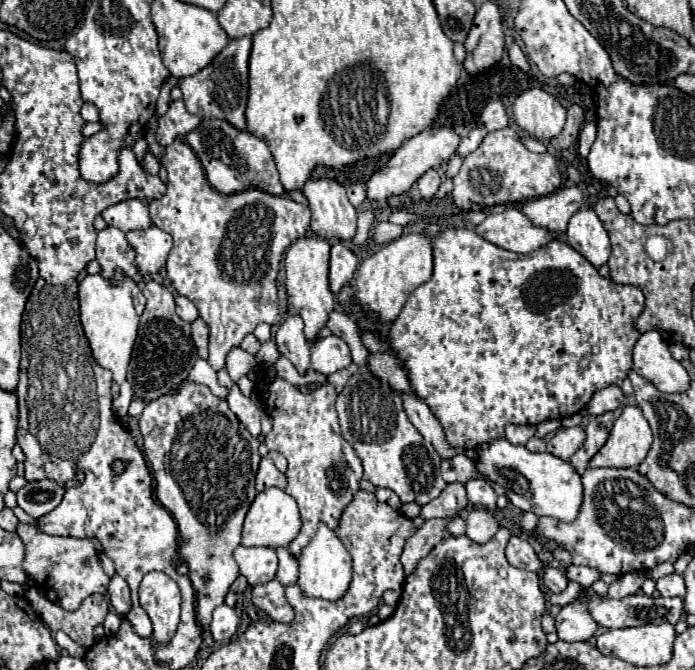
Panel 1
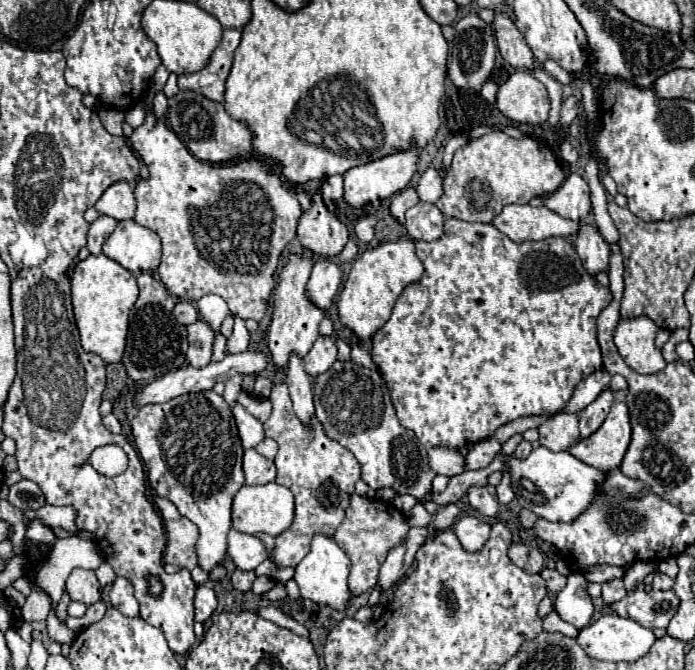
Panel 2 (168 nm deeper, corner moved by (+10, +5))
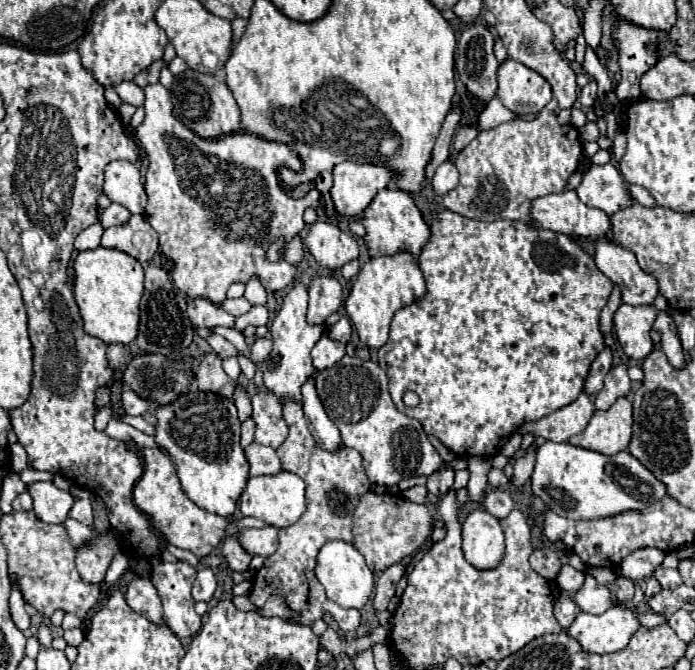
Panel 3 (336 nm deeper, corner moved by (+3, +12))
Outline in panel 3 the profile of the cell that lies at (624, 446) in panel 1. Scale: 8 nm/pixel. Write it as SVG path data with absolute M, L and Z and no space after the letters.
M619 398L609 410L595 412L585 432L573 436L569 442L605 456L627 450L631 440L631 402Z

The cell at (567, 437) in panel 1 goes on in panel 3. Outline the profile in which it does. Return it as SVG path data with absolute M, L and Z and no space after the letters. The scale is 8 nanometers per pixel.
M581 392L579 398L567 404L565 408L559 408L557 412L551 412L541 420L523 424L521 432L523 434L531 432L535 436L543 436L545 440L553 440L553 442L569 442L571 436L577 436L587 428L593 412L595 406L591 398L585 392Z

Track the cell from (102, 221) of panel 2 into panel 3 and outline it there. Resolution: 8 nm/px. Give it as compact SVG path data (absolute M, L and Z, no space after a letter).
M113 202L109 208L105 208L105 210L101 212L99 222L101 222L103 228L111 228L111 226L119 226L119 224L127 222L129 216L131 216L131 214L129 214L127 208L123 208L121 204L115 204L115 202Z

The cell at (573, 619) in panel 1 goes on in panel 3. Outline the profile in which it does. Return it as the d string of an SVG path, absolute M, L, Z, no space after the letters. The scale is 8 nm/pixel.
M585 572L585 582L575 592L573 602L579 606L581 612L587 614L603 614L607 608L613 606L611 592L607 590L607 586L601 586L589 572Z

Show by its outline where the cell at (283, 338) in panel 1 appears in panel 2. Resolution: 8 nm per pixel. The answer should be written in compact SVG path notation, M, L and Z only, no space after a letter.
M292 355L286 369L286 385L290 389L290 397L294 403L294 413L300 423L308 425L314 419L314 403L312 403L312 377L304 371L302 361Z

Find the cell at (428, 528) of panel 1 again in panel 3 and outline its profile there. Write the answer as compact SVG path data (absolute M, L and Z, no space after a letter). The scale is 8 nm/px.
M395 562L379 576L377 586L375 586L375 600L373 600L375 610L385 610L387 608L389 600L395 594L395 586L401 580L401 576L405 574L405 570L407 570L407 566L403 562Z

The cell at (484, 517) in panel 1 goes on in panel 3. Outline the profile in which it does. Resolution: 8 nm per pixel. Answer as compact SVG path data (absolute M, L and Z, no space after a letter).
M485 510L471 512L463 522L463 554L479 570L499 566L505 542L495 516Z

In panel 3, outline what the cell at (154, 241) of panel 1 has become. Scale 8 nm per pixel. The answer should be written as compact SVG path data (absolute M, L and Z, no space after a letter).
M131 216L125 224L107 228L101 246L121 250L139 262L147 262L157 252L157 232L149 226L145 216Z

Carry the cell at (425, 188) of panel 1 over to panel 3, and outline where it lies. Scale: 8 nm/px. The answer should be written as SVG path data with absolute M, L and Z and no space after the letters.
M445 160L437 170L435 170L435 176L431 180L431 186L435 190L435 194L439 196L445 196L449 190L453 190L459 182L459 172L457 168L453 166L453 162Z

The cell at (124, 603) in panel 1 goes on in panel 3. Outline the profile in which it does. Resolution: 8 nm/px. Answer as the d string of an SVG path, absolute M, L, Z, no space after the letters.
M133 578L127 584L125 600L137 614L143 614L145 618L149 618L155 624L163 624L161 600L149 578Z

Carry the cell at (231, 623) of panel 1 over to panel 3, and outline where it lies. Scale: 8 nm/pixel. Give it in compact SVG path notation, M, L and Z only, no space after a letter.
M201 568L193 584L193 598L197 602L209 602L217 590L217 580L211 568Z

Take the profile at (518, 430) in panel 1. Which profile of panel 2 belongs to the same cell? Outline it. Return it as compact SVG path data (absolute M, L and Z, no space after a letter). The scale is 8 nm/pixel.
M486 439L482 443L476 443L468 455L464 457L464 465L466 469L484 469L492 463L492 459L498 455L500 451L500 443L496 439Z

